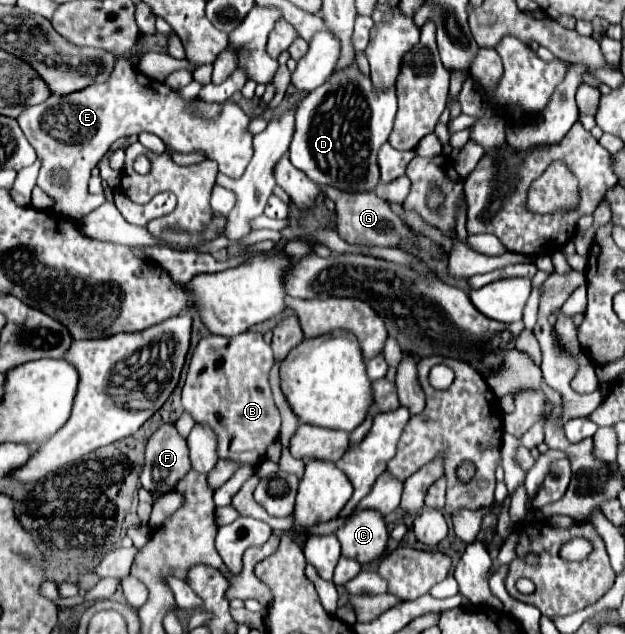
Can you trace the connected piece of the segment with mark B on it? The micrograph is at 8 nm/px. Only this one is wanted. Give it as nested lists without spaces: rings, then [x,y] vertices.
[[[246,331],[236,337],[222,337],[222,335],[208,335],[200,339],[190,367],[188,377],[182,387],[182,405],[184,411],[196,421],[212,427],[216,439],[218,439],[218,459],[230,459],[236,461],[238,467],[250,465],[252,469],[258,469],[260,463],[266,459],[268,447],[278,439],[280,435],[280,411],[274,405],[272,391],[270,391],[270,369],[274,365],[272,349],[262,339],[260,333]]]

